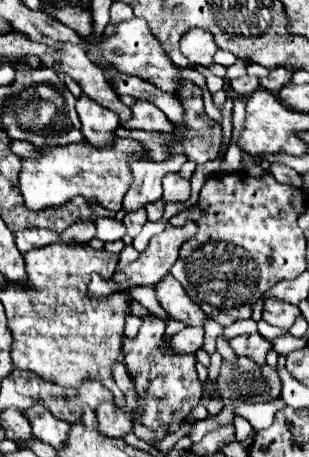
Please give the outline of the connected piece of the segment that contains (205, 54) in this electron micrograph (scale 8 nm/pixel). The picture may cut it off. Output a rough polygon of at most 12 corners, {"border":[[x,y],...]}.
{"border":[[194,28],[180,50],[190,64],[208,66],[218,46],[210,32]]}

